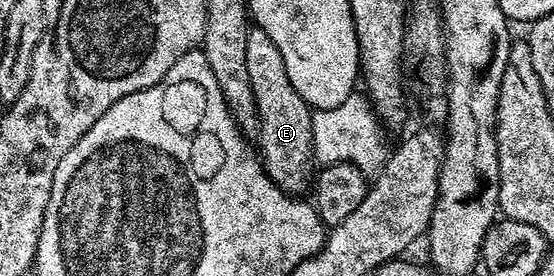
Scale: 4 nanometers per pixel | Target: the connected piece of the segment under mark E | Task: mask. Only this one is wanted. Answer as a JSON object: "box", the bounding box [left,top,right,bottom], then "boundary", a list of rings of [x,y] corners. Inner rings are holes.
{"box":[246,25,315,195],"boundary":[[[256,25],[250,26],[247,35],[246,46],[247,73],[251,78],[251,89],[255,94],[257,111],[258,132],[257,147],[259,157],[265,169],[265,173],[285,193],[290,195],[304,194],[304,190],[310,188],[315,168],[313,156],[313,117],[312,110],[302,96],[291,86],[287,76],[287,67],[284,66],[283,55],[279,47],[271,42],[271,37],[262,28]]]}

